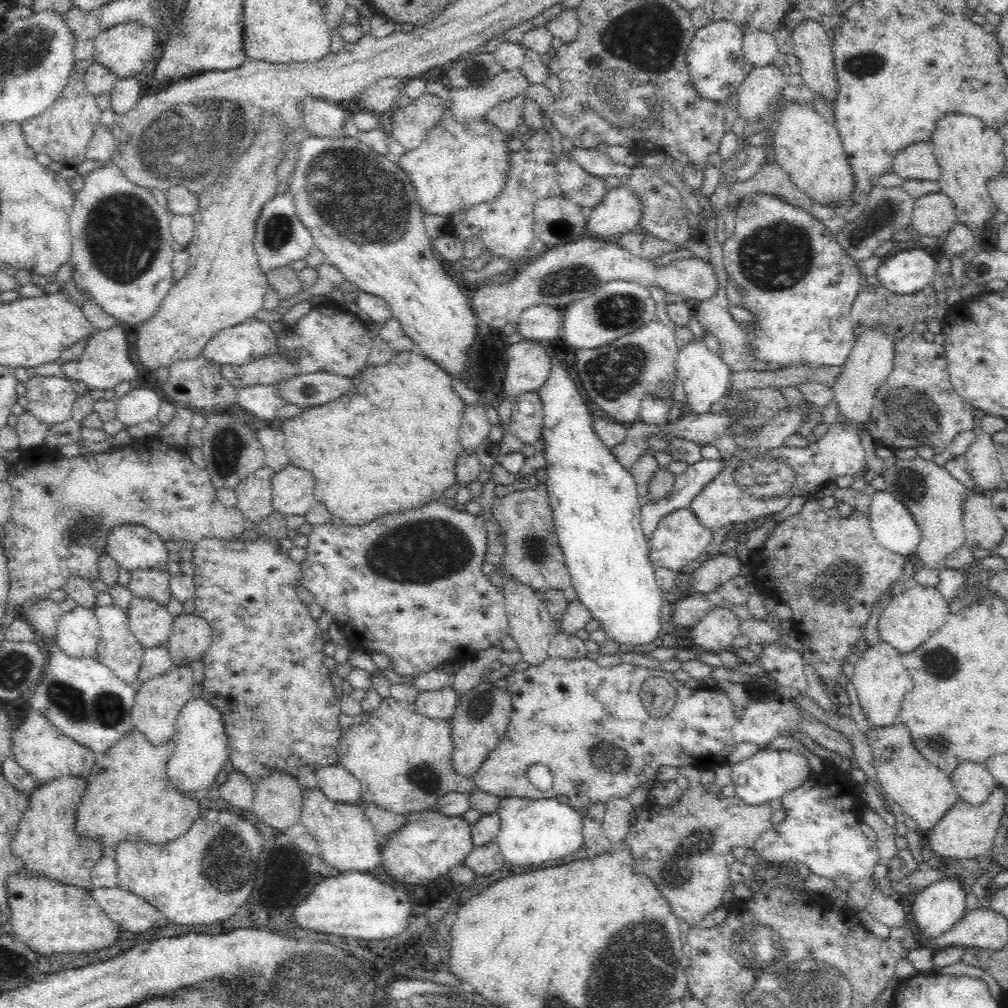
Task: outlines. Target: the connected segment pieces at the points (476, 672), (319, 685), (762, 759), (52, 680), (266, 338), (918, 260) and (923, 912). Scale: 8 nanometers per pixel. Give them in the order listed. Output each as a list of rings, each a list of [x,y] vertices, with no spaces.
[[[500,646],[488,648],[467,659],[462,668],[453,674],[454,684],[452,684],[452,688],[458,694],[472,691],[478,683],[486,680],[482,674],[490,668],[493,662],[501,662],[502,665],[512,667],[523,660],[518,650],[504,650]]]
[[[263,536],[254,542],[244,542],[242,539],[216,539],[204,538],[200,543],[194,543],[194,572],[193,584],[195,585],[195,614],[204,618],[212,627],[212,644],[204,652],[204,678],[201,682],[202,694],[200,695],[208,704],[221,712],[224,728],[226,729],[229,760],[233,768],[247,776],[254,784],[262,778],[272,774],[272,769],[284,770],[286,774],[296,777],[302,764],[307,764],[310,770],[318,770],[320,766],[330,766],[339,762],[337,748],[339,738],[344,728],[340,726],[340,700],[336,699],[334,687],[329,678],[329,671],[324,666],[324,643],[326,639],[318,627],[316,620],[312,618],[306,604],[303,603],[297,594],[298,587],[301,586],[302,571],[301,566],[290,559],[289,552],[276,548]]]
[[[760,748],[750,758],[732,764],[731,783],[738,798],[750,806],[757,806],[794,790],[808,778],[810,771],[808,759],[798,751]]]
[[[53,640],[46,655],[44,676],[33,691],[31,707],[48,718],[52,726],[98,755],[134,730],[131,710],[136,686],[121,681],[95,657],[68,657]]]
[[[252,317],[240,325],[220,330],[208,340],[200,355],[219,365],[248,364],[275,352],[277,339],[268,323]]]
[[[925,248],[903,250],[890,255],[877,269],[877,279],[888,290],[912,294],[934,281],[937,254]]]
[[[940,878],[920,888],[909,918],[914,931],[924,938],[938,938],[947,933],[966,914],[968,889],[959,878]]]

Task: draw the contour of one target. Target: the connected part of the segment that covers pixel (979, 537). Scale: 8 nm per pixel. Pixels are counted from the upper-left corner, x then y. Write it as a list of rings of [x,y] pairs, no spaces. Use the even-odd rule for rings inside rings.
[[[987,493],[969,494],[963,500],[963,528],[965,546],[982,550],[996,550],[1007,530],[999,522]]]

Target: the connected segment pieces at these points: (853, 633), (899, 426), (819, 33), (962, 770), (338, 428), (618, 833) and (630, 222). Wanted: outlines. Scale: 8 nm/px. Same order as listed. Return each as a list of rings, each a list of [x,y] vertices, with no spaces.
[[[807,498],[799,512],[771,527],[772,532],[768,534],[764,546],[749,555],[747,566],[753,586],[766,594],[766,598],[791,608],[792,634],[802,640],[806,647],[800,652],[802,659],[806,666],[814,667],[824,691],[835,699],[832,688],[838,684],[836,679],[842,672],[841,665],[851,652],[850,647],[864,636],[864,624],[868,622],[877,600],[890,590],[891,584],[899,583],[906,558],[878,545],[870,529],[868,512],[861,513],[854,509],[848,518],[832,518],[825,513],[820,500]]]
[[[914,331],[906,337],[895,342],[895,357],[892,372],[885,378],[885,381],[878,387],[873,404],[872,422],[876,428],[882,430],[882,436],[888,434],[888,442],[882,444],[878,436],[878,430],[872,434],[875,446],[885,446],[891,450],[899,448],[916,448],[917,446],[930,446],[934,454],[940,454],[946,446],[958,436],[960,432],[973,430],[975,428],[975,417],[972,414],[973,406],[969,405],[960,394],[954,389],[950,381],[947,367],[947,354],[945,347],[936,342],[928,342],[920,334]]]
[[[805,19],[792,30],[794,55],[800,63],[804,85],[827,104],[834,105],[838,94],[838,77],[834,69],[832,46],[826,28],[828,23]]]
[[[962,761],[949,775],[959,798],[972,806],[981,806],[997,786],[986,765],[979,762]]]
[[[404,350],[404,352],[394,351],[394,358],[385,365],[368,367],[367,369],[356,373],[352,377],[352,390],[342,394],[340,398],[332,400],[320,406],[303,408],[300,414],[286,419],[282,424],[281,431],[284,433],[284,448],[289,456],[288,464],[297,466],[304,470],[309,470],[315,478],[315,497],[318,503],[323,504],[327,511],[333,516],[342,519],[344,525],[357,526],[376,521],[384,514],[390,512],[404,512],[412,508],[420,508],[428,502],[444,500],[444,492],[456,483],[456,462],[458,457],[463,454],[463,448],[459,441],[459,428],[462,422],[462,416],[465,411],[465,404],[458,396],[458,393],[452,389],[449,374],[438,366],[434,360],[426,357],[418,350]]]
[[[610,798],[605,803],[606,814],[601,822],[608,840],[615,846],[624,844],[634,813],[627,798]]]
[[[622,184],[618,188],[609,188],[604,198],[589,211],[587,223],[585,224],[585,235],[594,238],[606,238],[606,236],[616,236],[624,234],[630,230],[637,230],[640,222],[643,206],[640,199]]]

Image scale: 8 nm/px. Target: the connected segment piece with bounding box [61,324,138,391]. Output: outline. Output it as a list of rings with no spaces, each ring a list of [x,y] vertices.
[[[116,324],[112,329],[94,333],[86,342],[83,355],[75,361],[64,363],[61,370],[65,378],[84,382],[89,390],[114,388],[120,382],[130,382],[138,376],[138,369],[130,361],[128,340],[123,329]]]

